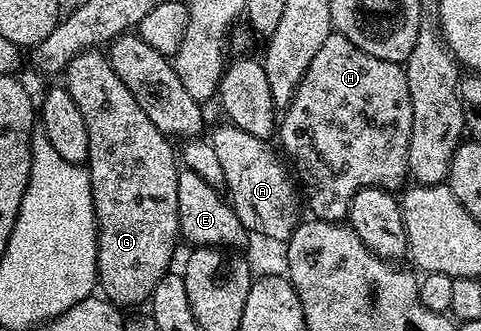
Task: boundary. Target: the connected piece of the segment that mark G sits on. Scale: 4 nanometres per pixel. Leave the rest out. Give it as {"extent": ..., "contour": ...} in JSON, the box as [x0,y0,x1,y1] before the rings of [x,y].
{"extent":[63,49,179,308],"contour":[[[100,49],[84,50],[63,71],[63,85],[71,92],[72,99],[83,112],[87,123],[89,160],[87,169],[91,180],[93,203],[97,213],[97,280],[104,297],[116,306],[128,308],[140,302],[148,303],[155,292],[155,284],[170,273],[173,253],[179,243],[179,158],[170,139],[155,124],[151,124],[147,112],[139,108],[135,96],[119,80],[115,68]]]}

